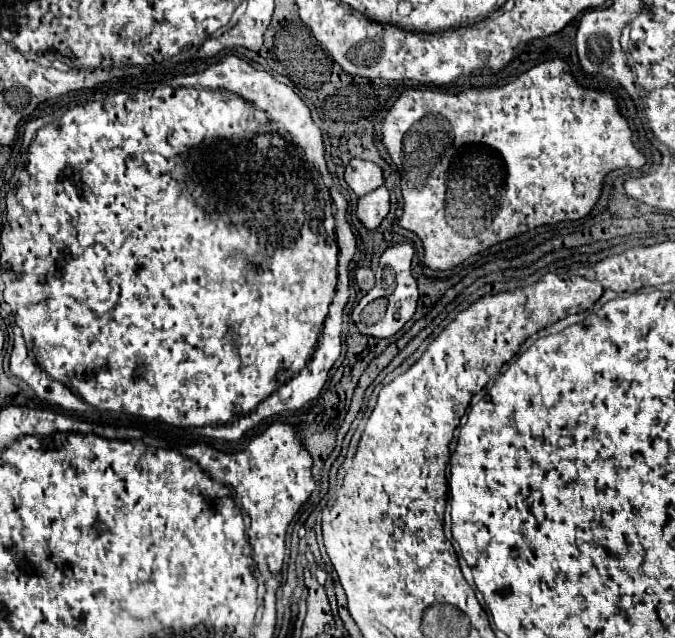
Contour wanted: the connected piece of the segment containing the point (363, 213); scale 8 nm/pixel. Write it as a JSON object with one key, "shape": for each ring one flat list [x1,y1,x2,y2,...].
{"shape":[[385,187,375,189,371,195,365,195,357,201,357,219,365,229,377,229,389,213,389,191]]}

